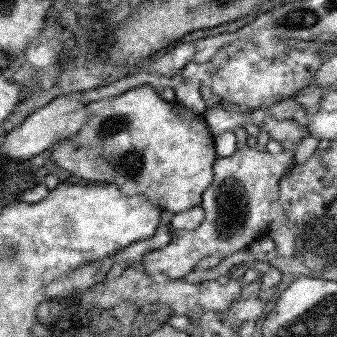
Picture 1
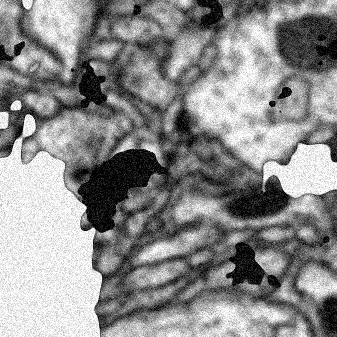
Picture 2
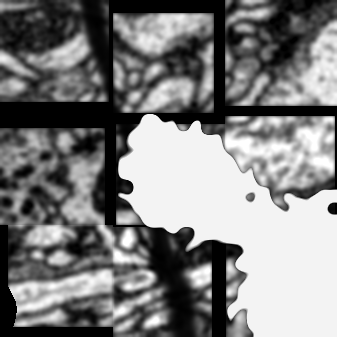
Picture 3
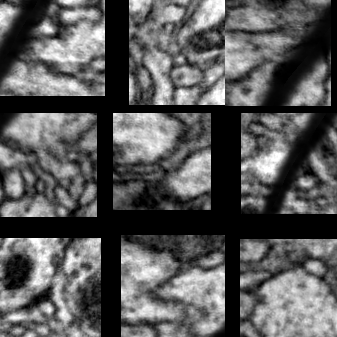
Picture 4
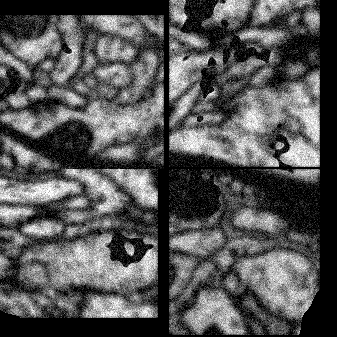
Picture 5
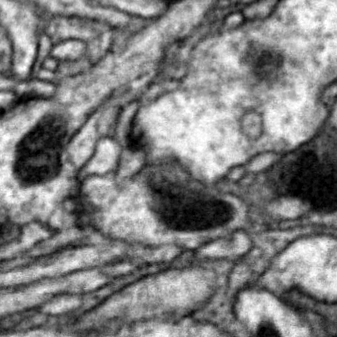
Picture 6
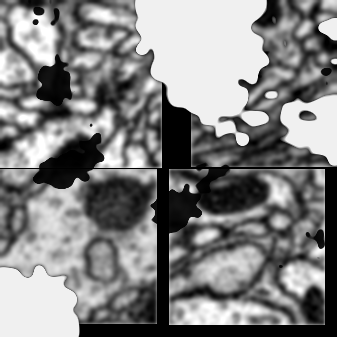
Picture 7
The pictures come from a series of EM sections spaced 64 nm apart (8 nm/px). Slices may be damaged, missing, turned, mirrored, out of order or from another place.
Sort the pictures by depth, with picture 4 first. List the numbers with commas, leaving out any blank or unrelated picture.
4, 1, 3, 5, 6, 7, 2

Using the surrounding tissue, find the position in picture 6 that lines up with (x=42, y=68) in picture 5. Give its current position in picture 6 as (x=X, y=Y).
(x=1, y=66)

